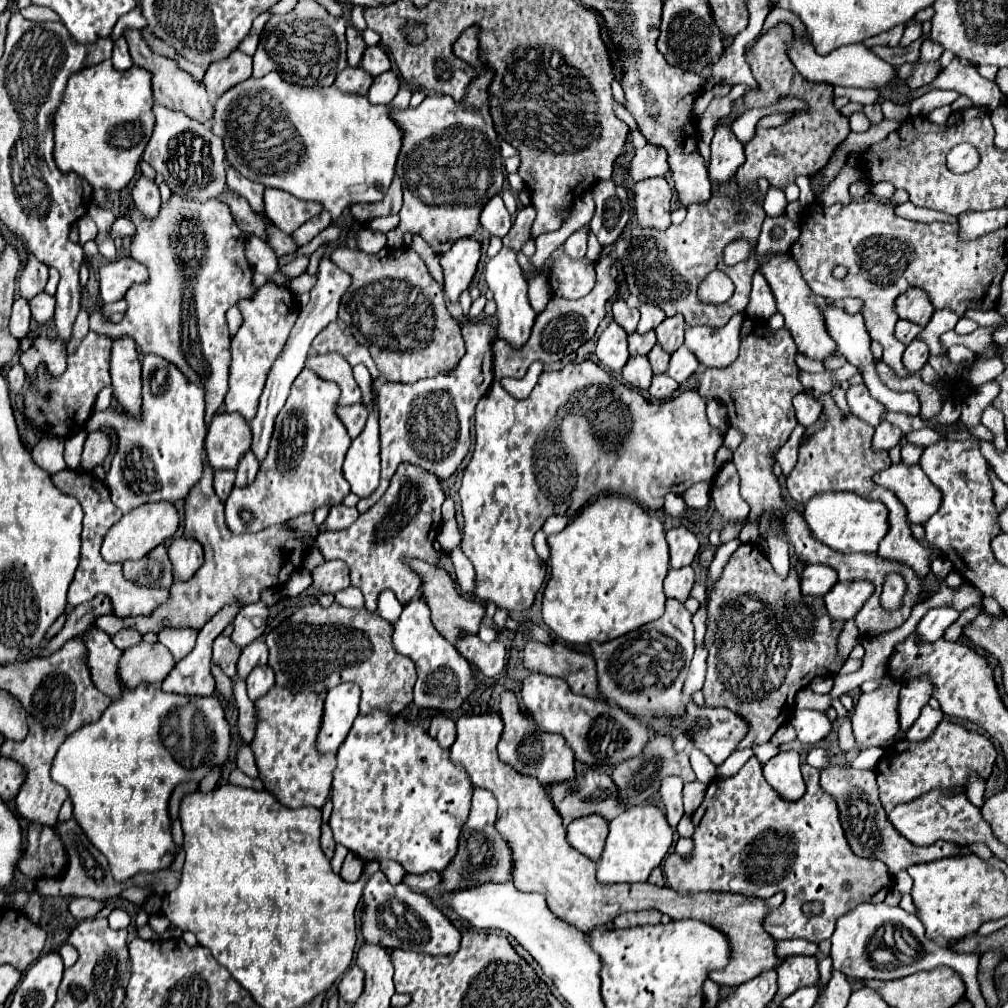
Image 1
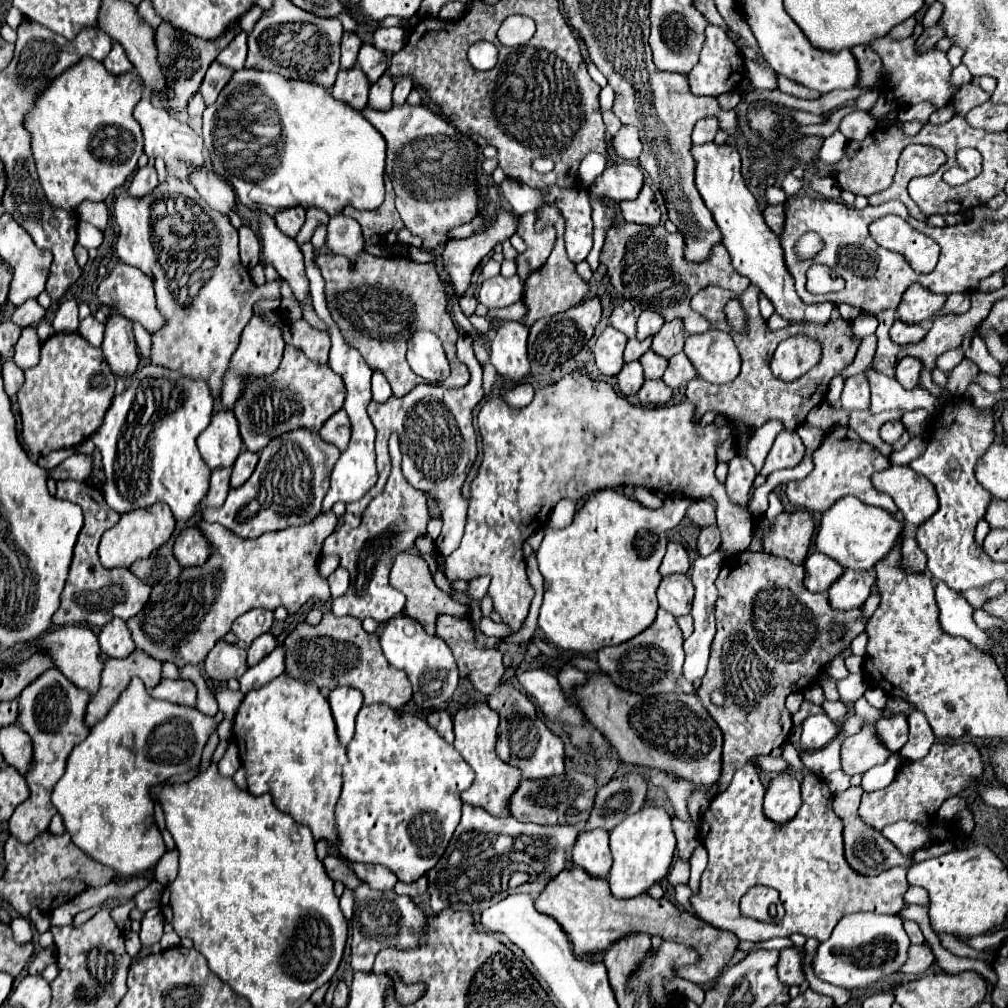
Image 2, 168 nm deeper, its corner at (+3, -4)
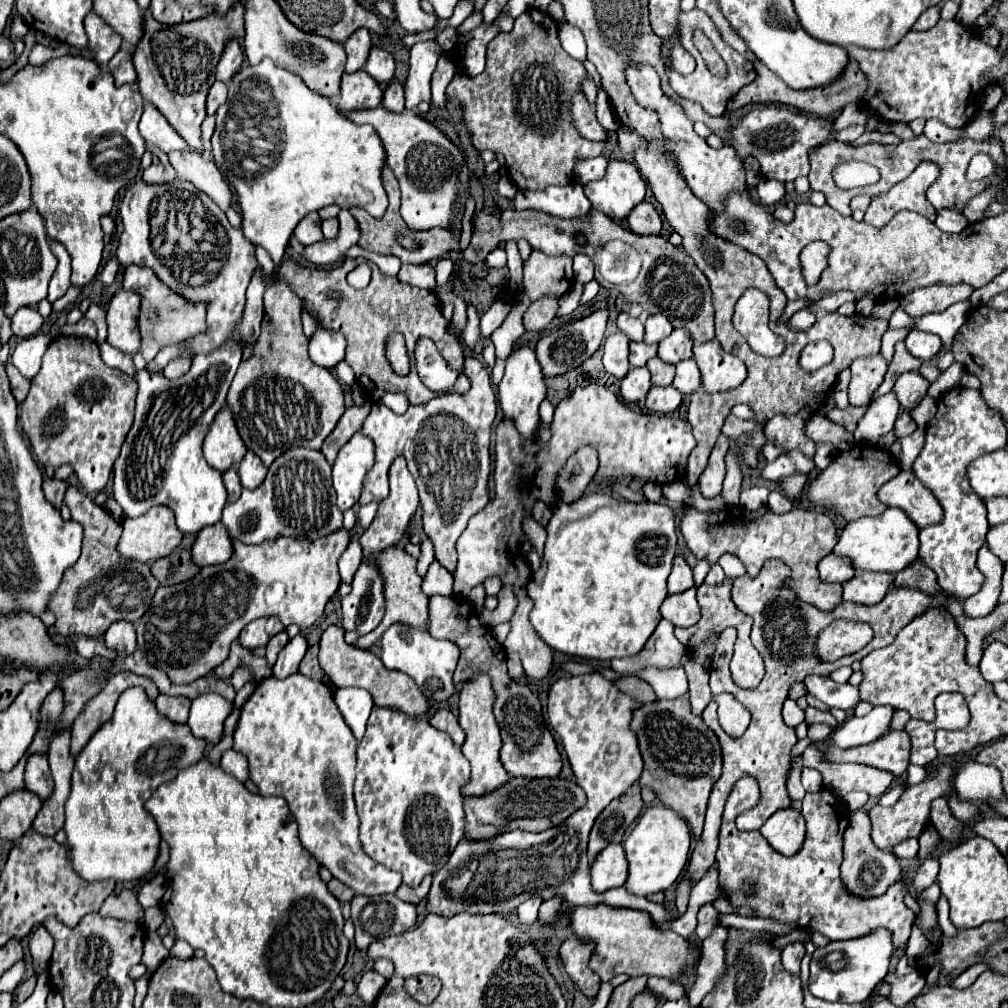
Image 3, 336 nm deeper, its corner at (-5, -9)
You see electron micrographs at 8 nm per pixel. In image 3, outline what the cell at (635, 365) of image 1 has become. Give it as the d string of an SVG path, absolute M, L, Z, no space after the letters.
M630 368L630 372L622 378L620 394L626 402L644 400L648 390L650 390L650 374L646 368Z

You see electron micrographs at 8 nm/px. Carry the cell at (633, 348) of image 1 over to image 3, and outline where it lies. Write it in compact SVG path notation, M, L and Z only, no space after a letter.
M630 342L630 366L644 366L650 358L656 356L658 346L646 342Z

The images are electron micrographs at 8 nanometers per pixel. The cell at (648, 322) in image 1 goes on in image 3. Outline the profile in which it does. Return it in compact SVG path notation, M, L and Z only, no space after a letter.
M664 314L650 316L645 322L644 342L647 344L656 344L662 338L666 338L670 332L672 332L672 324L668 322L668 318Z

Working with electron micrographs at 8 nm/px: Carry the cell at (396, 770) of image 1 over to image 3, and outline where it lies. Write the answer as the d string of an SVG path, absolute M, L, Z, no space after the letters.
M374 708L368 718L368 730L366 730L362 742L358 744L358 764L356 764L356 782L354 782L354 800L356 800L358 818L360 818L360 842L364 846L364 852L370 858L374 858L378 864L400 872L404 878L404 884L408 884L410 888L416 888L426 874L438 872L446 864L448 856L452 854L452 850L464 836L464 810L462 810L460 788L462 788L462 784L466 784L470 780L468 774L470 774L470 764L464 758L460 746L456 746L448 734L434 730L426 718L412 718L412 716L406 716L404 712L390 710L390 708Z

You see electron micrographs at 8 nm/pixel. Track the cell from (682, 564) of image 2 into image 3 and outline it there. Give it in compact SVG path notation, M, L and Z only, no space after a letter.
M676 556L672 572L668 576L668 594L680 594L680 592L684 592L684 590L688 590L692 586L694 586L694 580L692 580L690 566L686 564L684 558Z

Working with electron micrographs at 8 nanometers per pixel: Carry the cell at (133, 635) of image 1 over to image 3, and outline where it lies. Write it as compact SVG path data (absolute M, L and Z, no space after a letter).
M114 622L106 634L104 634L104 640L106 640L106 646L116 650L120 658L128 656L134 652L136 648L136 630L134 630L134 624L130 622Z

